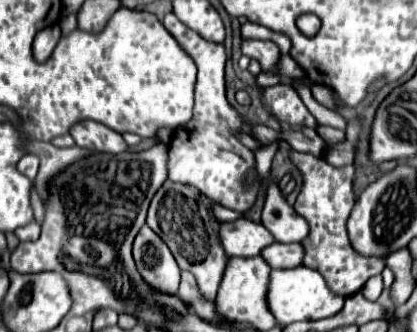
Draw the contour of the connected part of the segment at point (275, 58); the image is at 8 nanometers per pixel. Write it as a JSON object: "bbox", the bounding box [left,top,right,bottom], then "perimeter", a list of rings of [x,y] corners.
{"bbox":[242,40,280,72],"perimeter":[[[244,40],[242,54],[246,54],[248,58],[256,58],[262,66],[262,72],[274,72],[278,68],[278,62],[280,62],[280,50],[274,42]]]}

